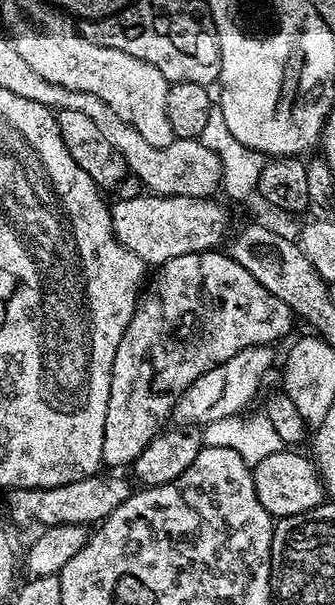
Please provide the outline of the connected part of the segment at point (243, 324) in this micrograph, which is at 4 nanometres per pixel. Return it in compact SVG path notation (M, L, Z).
M214 249L206 250L204 254L177 256L173 260L164 262L159 273L163 274L157 275L152 280L151 287L149 287L149 282L145 293L140 297L133 316L125 328L125 336L121 336L121 344L117 348L117 356L113 360L111 387L109 388L109 408L105 412L105 441L101 443L103 466L107 468L119 468L115 466L130 467L134 463L135 458L141 456L141 452L145 452L145 448L155 438L155 435L164 429L165 423L172 417L175 402L178 401L179 397L199 376L209 369L217 368L219 364L225 364L231 356L235 356L242 349L249 348L250 346L275 344L275 341L278 338L285 337L290 332L291 325L296 325L297 322L295 315L291 313L289 307L281 300L277 300L272 296L252 274L245 272L245 268L241 268L241 264L237 264L237 260L233 260L230 253L220 252L218 249Z

